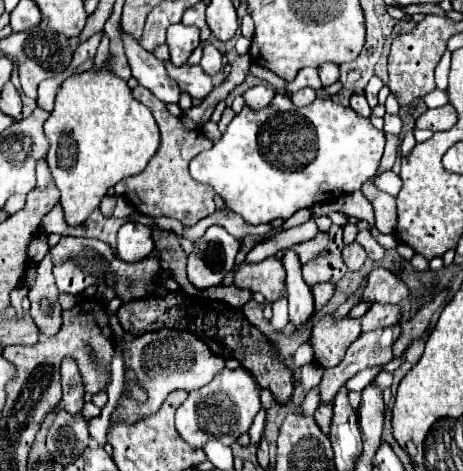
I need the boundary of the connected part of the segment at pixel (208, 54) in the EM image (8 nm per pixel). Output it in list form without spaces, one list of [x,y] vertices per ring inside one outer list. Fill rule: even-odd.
[[[206,43],[200,67],[204,73],[218,73],[222,69],[222,53],[214,45]]]

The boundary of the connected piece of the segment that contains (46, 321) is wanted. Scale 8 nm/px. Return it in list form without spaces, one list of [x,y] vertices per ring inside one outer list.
[[[50,253],[38,263],[38,279],[34,287],[28,291],[28,299],[32,301],[30,315],[36,321],[38,329],[46,335],[54,335],[60,325],[60,305],[56,305],[58,289],[54,287],[52,277],[52,259]]]

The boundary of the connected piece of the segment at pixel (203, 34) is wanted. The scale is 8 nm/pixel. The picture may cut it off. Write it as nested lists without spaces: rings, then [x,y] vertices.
[[[200,1],[194,7],[190,7],[184,13],[184,17],[182,17],[182,23],[184,25],[194,25],[194,27],[200,29],[200,39],[202,41],[206,41],[210,37],[210,29],[208,29],[208,23],[206,23],[206,15],[204,13],[206,13],[206,3]]]

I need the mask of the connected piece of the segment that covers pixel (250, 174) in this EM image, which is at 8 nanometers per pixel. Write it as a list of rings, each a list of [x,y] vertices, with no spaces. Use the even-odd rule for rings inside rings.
[[[278,93],[278,95],[272,99],[272,103],[270,103],[268,107],[264,107],[264,109],[252,109],[250,105],[244,105],[242,111],[236,113],[236,117],[230,121],[230,125],[228,125],[226,133],[222,135],[222,139],[220,139],[218,143],[214,143],[212,149],[202,151],[194,161],[190,161],[190,175],[192,175],[196,181],[200,181],[200,183],[210,185],[210,187],[224,199],[224,203],[228,205],[228,209],[234,211],[234,213],[238,213],[246,223],[250,223],[250,225],[260,225],[260,223],[272,223],[274,219],[288,219],[288,217],[292,217],[292,215],[294,215],[298,209],[302,209],[302,207],[312,207],[314,203],[328,201],[328,199],[338,199],[338,197],[342,197],[342,195],[348,195],[348,193],[358,191],[364,181],[368,181],[370,177],[376,175],[376,171],[378,171],[378,167],[380,167],[382,151],[384,151],[384,131],[378,131],[378,129],[370,123],[370,119],[356,115],[350,107],[338,105],[338,103],[334,103],[332,99],[322,99],[322,97],[316,97],[314,103],[306,105],[306,107],[294,107],[294,103],[290,101],[288,95],[280,95],[280,93]],[[288,127],[294,127],[294,161],[282,161],[282,159],[280,159],[280,157],[288,157],[288,151],[284,151],[284,145],[286,145],[286,141],[288,141],[288,139],[284,139],[284,137],[286,137],[288,133],[292,133],[292,131],[288,131]]]

